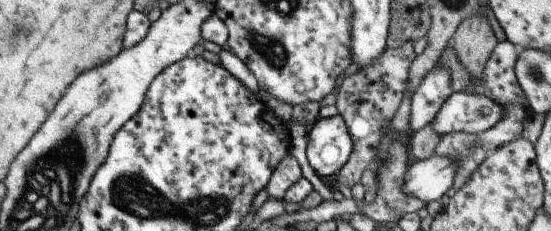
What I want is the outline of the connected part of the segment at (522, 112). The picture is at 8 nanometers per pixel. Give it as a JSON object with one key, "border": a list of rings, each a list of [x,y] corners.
{"border":[[[506,40],[497,42],[488,60],[486,60],[482,76],[478,80],[470,78],[470,74],[462,66],[462,62],[459,62],[458,58],[456,58],[452,42],[442,50],[442,54],[440,54],[436,62],[436,64],[442,64],[444,68],[450,70],[450,90],[452,90],[452,93],[463,92],[474,94],[474,96],[483,96],[484,98],[490,98],[490,102],[502,106],[502,118],[494,126],[488,128],[488,130],[478,132],[478,134],[450,132],[450,134],[441,136],[438,144],[436,144],[434,154],[438,158],[450,158],[450,162],[454,162],[454,166],[456,166],[451,184],[454,190],[458,190],[470,178],[470,174],[473,174],[474,170],[478,168],[478,165],[481,164],[489,152],[497,149],[500,145],[505,145],[507,142],[521,137],[522,123],[531,114],[531,111],[528,107],[528,100],[514,74],[514,62],[518,58],[518,53],[519,49],[510,44],[510,42]]]}

